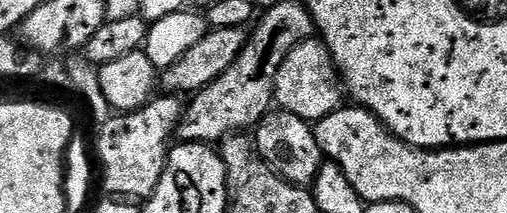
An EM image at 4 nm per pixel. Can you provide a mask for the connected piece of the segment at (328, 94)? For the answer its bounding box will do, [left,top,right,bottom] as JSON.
[274,38,345,122]

